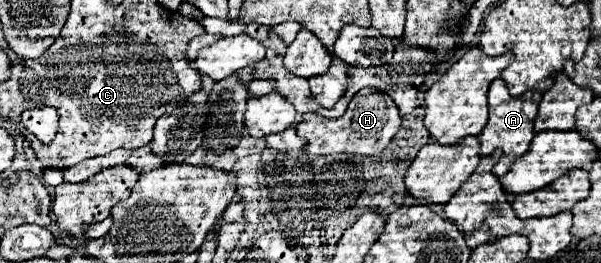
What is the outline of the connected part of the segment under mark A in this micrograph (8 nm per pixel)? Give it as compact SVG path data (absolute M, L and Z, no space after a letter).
M496 78L492 84L490 84L490 90L488 90L488 108L490 108L490 118L488 118L488 124L484 126L482 134L478 136L480 138L480 154L486 156L486 154L492 154L494 148L500 148L504 154L502 158L496 162L496 166L492 168L492 172L502 178L510 166L522 156L528 152L530 148L530 142L534 138L534 118L536 118L536 112L538 112L538 104L540 104L540 98L542 98L542 92L538 90L530 90L530 92L524 92L522 96L516 96L512 98L508 88L506 88L506 82L502 78Z

